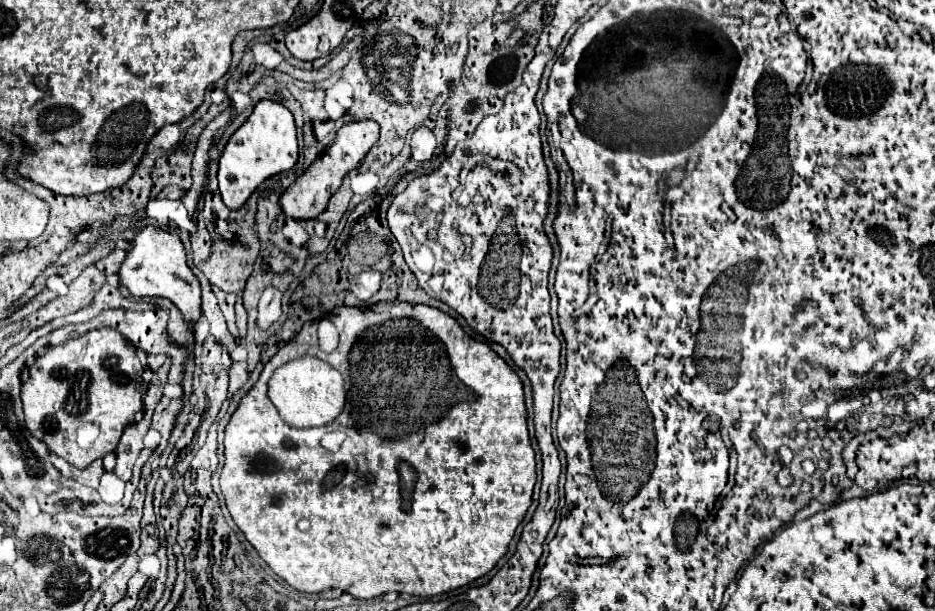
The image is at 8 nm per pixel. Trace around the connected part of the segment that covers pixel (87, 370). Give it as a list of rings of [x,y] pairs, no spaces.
[[[113,328],[91,330],[81,338],[53,346],[35,360],[29,368],[27,382],[21,386],[25,426],[37,440],[45,442],[51,452],[65,458],[75,468],[85,468],[117,448],[123,428],[131,424],[135,412],[143,408],[139,392],[141,374],[143,366],[135,356],[135,348]]]

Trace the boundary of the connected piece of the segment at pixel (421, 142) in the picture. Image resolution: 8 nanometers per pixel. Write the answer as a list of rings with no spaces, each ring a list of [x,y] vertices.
[[[419,126],[413,136],[411,136],[411,158],[417,162],[425,162],[431,160],[435,150],[435,134],[433,130]]]

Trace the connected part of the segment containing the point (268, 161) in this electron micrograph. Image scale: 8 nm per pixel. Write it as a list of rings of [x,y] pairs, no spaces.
[[[259,100],[247,118],[247,122],[237,128],[229,138],[221,158],[219,158],[219,192],[229,210],[237,210],[245,204],[251,192],[269,176],[291,170],[297,162],[297,136],[293,114],[279,102]]]

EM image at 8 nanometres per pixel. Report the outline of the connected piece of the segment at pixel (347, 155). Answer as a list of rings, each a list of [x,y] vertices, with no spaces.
[[[361,120],[361,122],[349,122],[345,124],[337,136],[335,142],[313,160],[313,164],[279,196],[281,210],[285,216],[293,216],[297,220],[313,220],[317,218],[325,208],[329,198],[339,190],[341,180],[347,172],[359,166],[359,162],[365,158],[365,154],[373,148],[373,144],[379,140],[379,124],[373,120]]]

